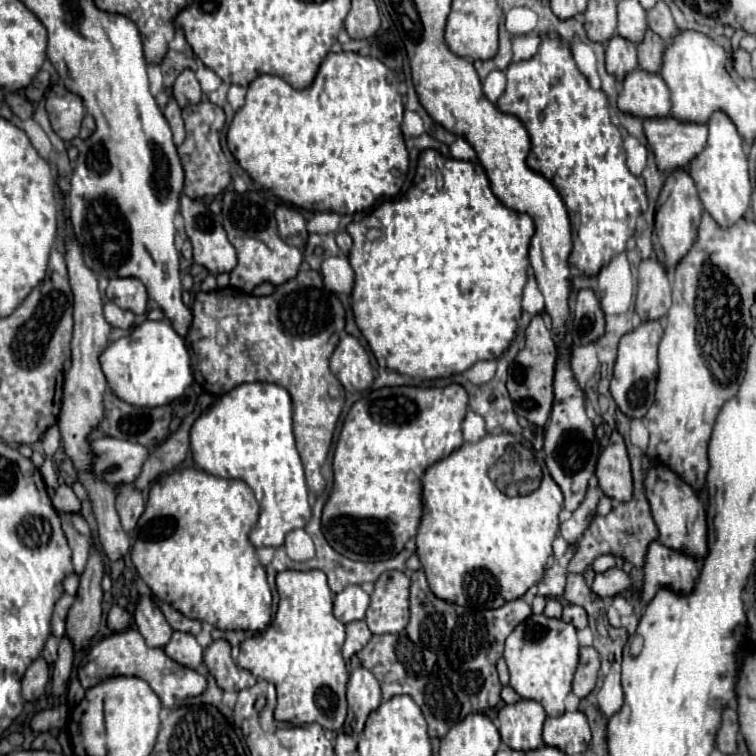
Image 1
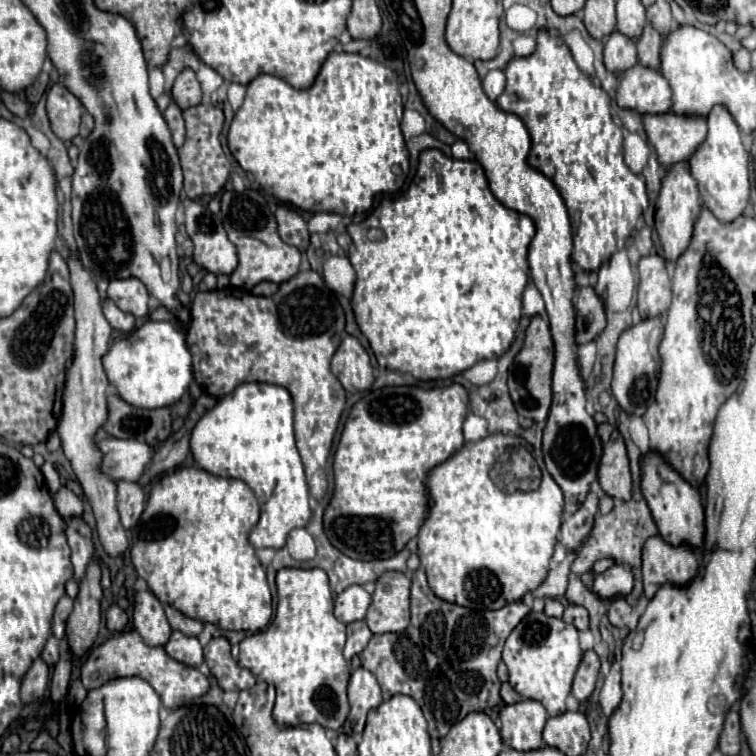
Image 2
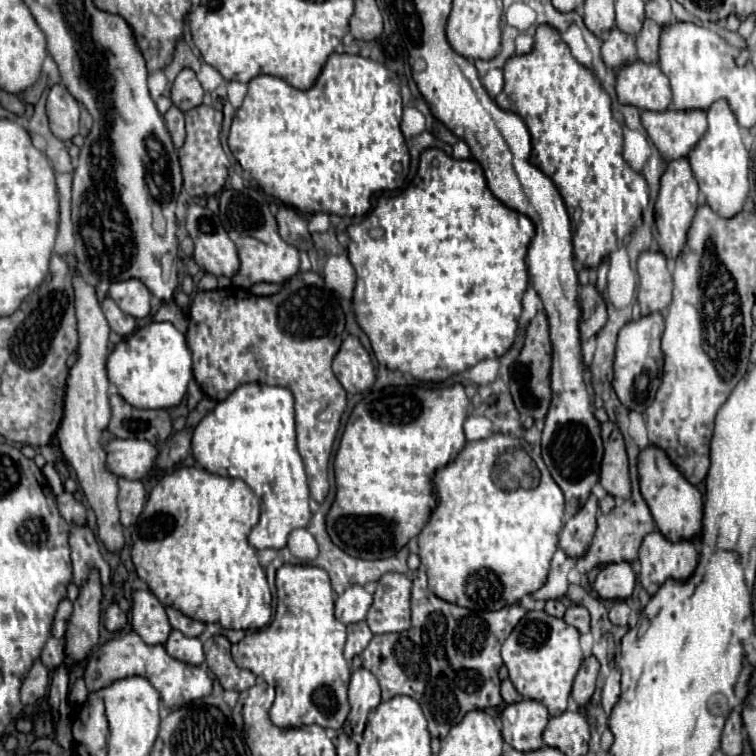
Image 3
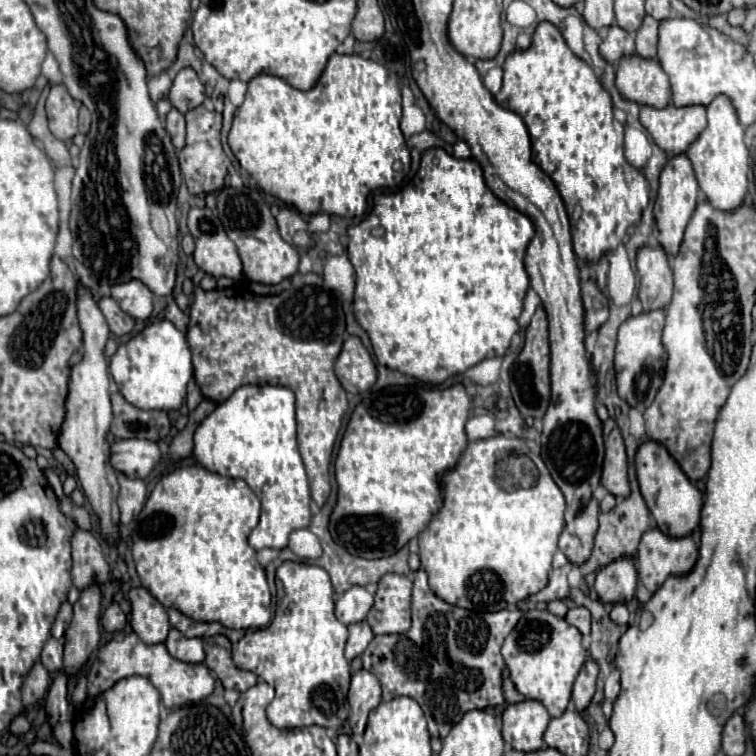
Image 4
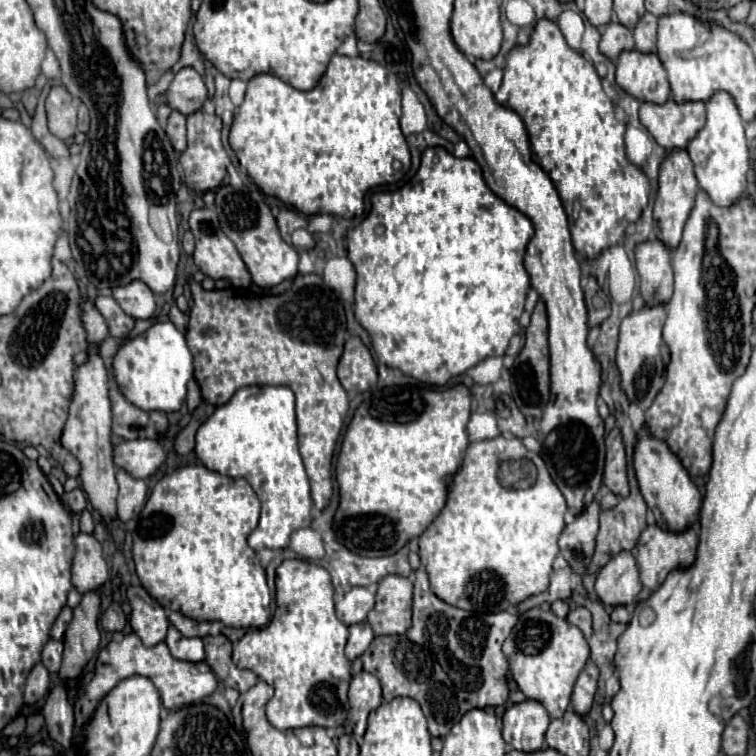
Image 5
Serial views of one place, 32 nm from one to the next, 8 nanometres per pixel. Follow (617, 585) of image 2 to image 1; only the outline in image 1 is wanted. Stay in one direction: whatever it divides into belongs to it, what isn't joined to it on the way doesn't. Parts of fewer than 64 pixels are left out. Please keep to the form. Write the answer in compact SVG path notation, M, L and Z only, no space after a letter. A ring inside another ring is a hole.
M610 568L602 574L596 574L594 584L592 584L592 592L598 594L600 598L612 598L612 596L624 592L628 588L628 584L630 584L630 580L624 570Z

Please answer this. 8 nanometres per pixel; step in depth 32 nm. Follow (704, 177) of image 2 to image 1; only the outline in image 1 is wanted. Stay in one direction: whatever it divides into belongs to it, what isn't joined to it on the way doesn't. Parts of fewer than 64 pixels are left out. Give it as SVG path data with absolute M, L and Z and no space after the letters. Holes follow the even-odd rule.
M714 112L708 122L708 144L700 152L698 158L692 160L688 172L696 182L700 202L708 214L718 222L718 226L734 226L740 218L746 216L750 208L750 176L748 176L748 160L742 150L742 138L736 132L736 126L722 112Z

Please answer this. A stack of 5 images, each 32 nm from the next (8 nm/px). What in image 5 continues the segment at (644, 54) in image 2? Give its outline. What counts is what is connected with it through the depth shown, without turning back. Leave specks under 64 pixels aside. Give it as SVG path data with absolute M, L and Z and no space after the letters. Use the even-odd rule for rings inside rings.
M646 12L638 22L638 26L634 28L636 50L644 50L644 54L648 54L648 50L652 50L652 54L656 52L656 28L658 28L658 18Z

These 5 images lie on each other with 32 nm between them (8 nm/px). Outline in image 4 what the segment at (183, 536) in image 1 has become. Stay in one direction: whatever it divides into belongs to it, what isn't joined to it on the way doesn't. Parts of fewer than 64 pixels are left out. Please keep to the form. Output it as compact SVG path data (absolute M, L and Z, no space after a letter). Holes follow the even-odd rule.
M184 466L160 478L138 516L132 544L132 558L142 584L154 598L176 608L184 616L200 622L220 622L226 628L264 628L270 622L270 590L266 572L256 560L256 550L248 544L248 534L256 528L260 500L240 478L224 478L202 466Z

